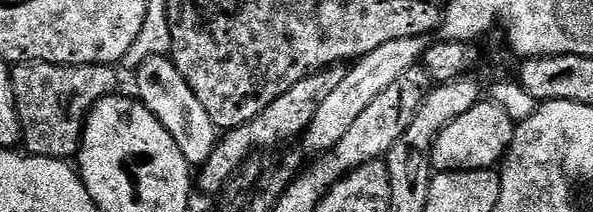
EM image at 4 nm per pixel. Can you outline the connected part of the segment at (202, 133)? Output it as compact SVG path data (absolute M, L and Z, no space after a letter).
M168 55L147 58L135 71L137 77L137 92L142 104L157 115L165 129L173 135L179 150L187 158L190 166L200 166L207 162L211 156L211 150L219 139L219 129L214 124L211 114L203 106L197 95L191 90L191 86L183 78Z

